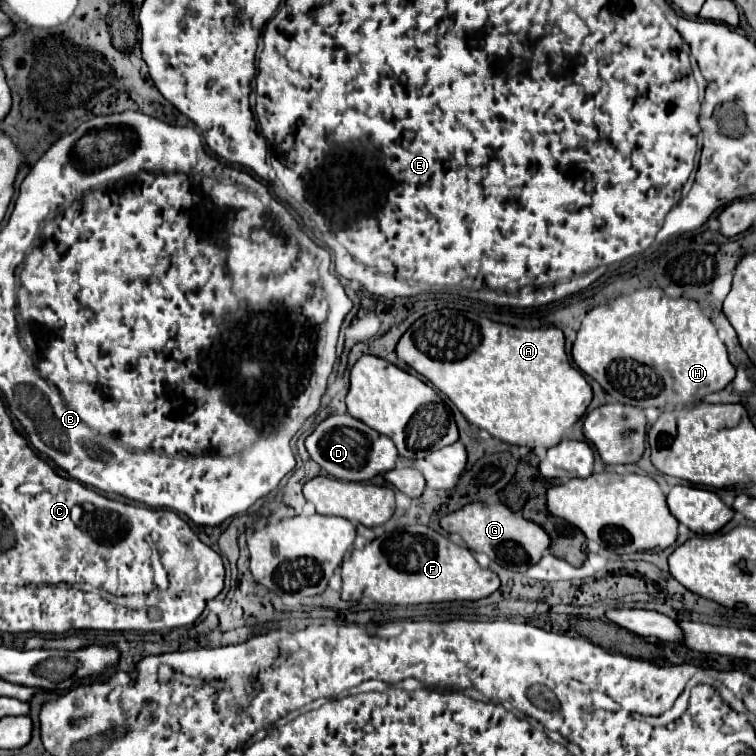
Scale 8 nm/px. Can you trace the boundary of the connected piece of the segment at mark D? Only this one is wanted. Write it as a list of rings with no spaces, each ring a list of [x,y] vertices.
[[[331,414],[323,422],[317,424],[313,434],[307,436],[305,448],[309,456],[333,478],[345,480],[345,482],[365,482],[371,480],[377,474],[385,474],[395,468],[397,464],[397,448],[395,444],[363,424],[361,420],[349,416],[349,414]]]

